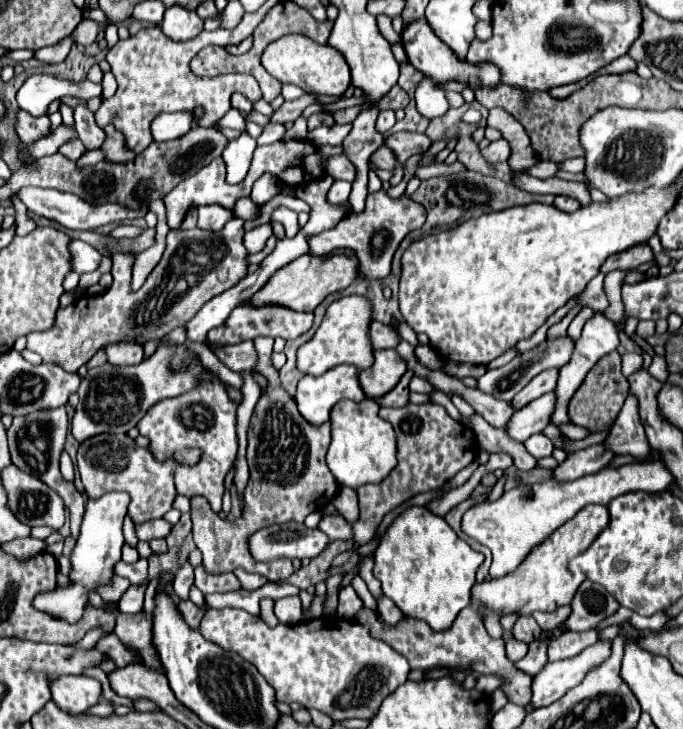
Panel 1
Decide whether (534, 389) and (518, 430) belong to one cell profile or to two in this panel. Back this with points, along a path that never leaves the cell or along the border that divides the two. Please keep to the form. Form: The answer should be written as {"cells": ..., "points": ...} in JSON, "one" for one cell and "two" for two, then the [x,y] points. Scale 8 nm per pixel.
{"cells":"two","points":[[514,411],[521,411],[527,404],[532,403],[533,400],[552,392]]}

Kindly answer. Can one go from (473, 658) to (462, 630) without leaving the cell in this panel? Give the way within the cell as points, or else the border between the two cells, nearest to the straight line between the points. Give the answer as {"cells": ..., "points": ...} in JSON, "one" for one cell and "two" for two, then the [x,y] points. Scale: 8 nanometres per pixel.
{"cells":"one","points":[[470,644]]}

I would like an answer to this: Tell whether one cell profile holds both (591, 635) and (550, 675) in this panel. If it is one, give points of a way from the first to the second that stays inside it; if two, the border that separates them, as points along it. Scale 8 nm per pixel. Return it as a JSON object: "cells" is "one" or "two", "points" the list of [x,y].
{"cells":"two","points":[[549,662],[578,656],[585,648],[592,646],[598,641]]}

